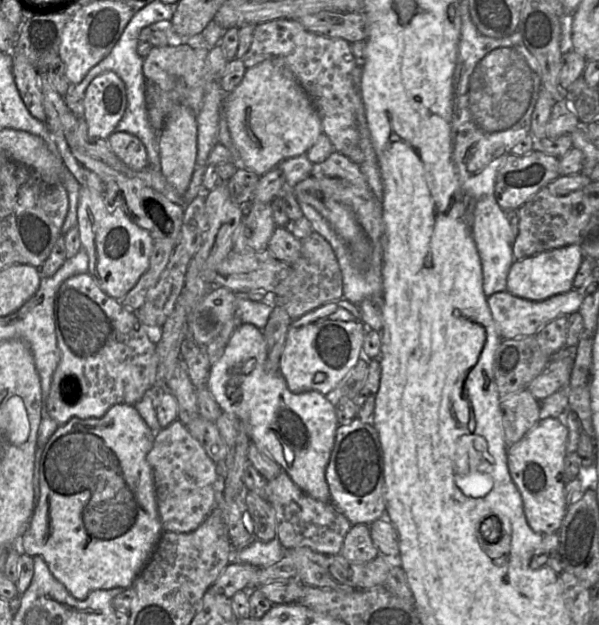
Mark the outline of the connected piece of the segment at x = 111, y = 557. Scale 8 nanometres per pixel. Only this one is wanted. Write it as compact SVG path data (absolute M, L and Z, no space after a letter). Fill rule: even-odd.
M120 403L111 406L106 414L100 418L72 418L65 424L58 426L42 449L39 470L39 498L28 528L18 542L19 549L28 556L42 557L53 576L66 587L72 596L79 600L85 599L94 590L126 589L132 586L133 581L149 561L164 533L157 508L153 472L147 462L147 455L153 447L155 434L142 419L134 405Z

